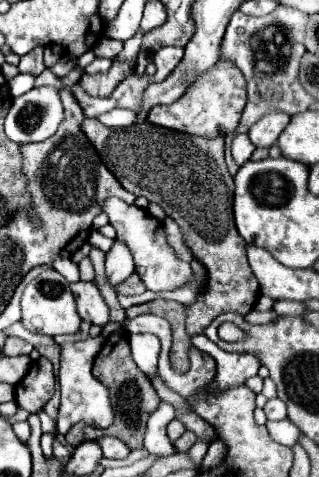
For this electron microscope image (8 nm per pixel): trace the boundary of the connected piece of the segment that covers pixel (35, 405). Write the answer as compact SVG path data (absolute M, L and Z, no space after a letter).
M38 358L24 380L16 386L16 402L28 412L38 412L52 398L54 392L54 372L46 358Z

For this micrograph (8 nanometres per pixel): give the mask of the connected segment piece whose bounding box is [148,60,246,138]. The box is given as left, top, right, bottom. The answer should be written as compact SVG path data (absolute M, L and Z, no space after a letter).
M218 60L208 72L204 72L204 76L200 76L200 80L194 80L176 102L168 106L154 106L148 112L148 122L178 132L212 138L236 130L244 104L246 104L244 74L240 72L240 68L236 68L236 64L232 64L232 60Z

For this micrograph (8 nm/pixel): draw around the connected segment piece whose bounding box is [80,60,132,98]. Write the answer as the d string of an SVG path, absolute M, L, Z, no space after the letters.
M120 60L112 62L112 68L106 74L82 74L80 86L88 96L110 96L112 90L128 76L132 74L132 64L124 64Z

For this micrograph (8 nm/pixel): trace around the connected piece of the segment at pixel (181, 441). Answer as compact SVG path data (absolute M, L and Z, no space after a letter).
M184 432L184 434L176 440L174 448L176 448L176 452L188 452L188 450L194 446L194 442L196 442L196 434L194 434L194 432Z

